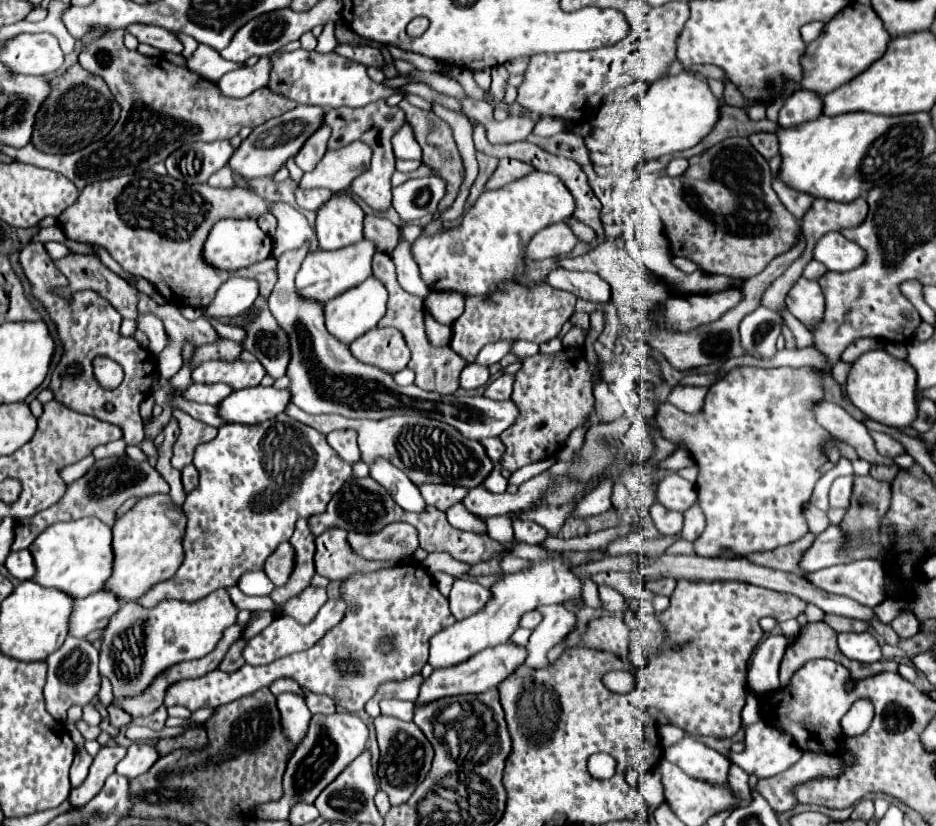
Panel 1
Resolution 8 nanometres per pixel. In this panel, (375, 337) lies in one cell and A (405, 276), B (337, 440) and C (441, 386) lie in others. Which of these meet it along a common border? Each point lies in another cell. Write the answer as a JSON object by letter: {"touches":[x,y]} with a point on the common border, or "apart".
{"A":"apart","B":"apart","C":{"touches":[403,339]}}

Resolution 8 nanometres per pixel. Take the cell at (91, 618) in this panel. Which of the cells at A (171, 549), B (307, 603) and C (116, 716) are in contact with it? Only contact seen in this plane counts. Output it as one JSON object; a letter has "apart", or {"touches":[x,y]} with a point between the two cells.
{"A":{"touches":[113,594]},"B":"apart","C":"apart"}

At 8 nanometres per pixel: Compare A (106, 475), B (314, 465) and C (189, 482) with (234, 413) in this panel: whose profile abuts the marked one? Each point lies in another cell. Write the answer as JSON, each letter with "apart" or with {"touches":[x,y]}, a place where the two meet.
{"A":"apart","B":{"touches":[254,423]},"C":"apart"}

